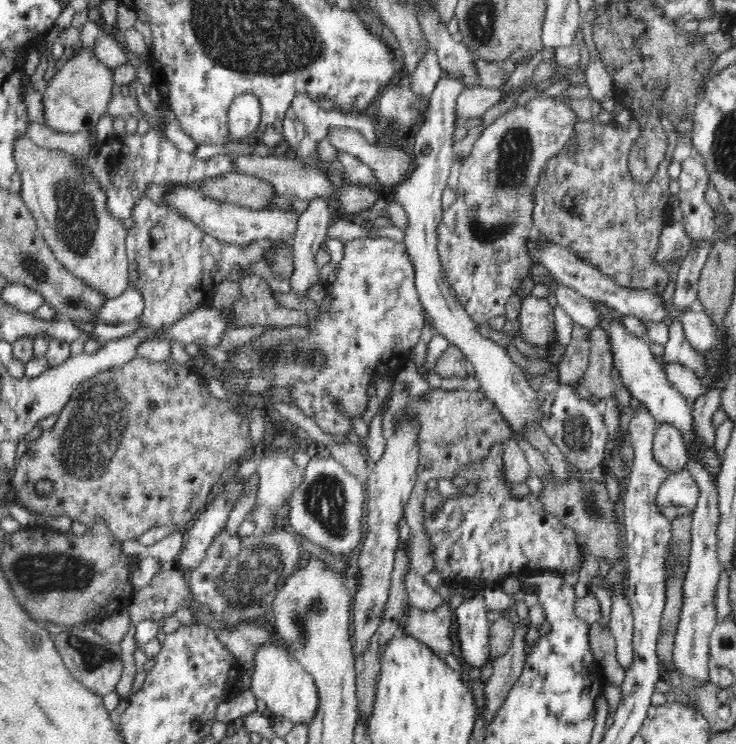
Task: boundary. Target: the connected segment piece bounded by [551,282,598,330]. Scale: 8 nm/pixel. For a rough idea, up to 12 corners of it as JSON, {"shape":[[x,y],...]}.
{"shape":[[561,282],[551,292],[574,323],[598,327],[590,299]]}

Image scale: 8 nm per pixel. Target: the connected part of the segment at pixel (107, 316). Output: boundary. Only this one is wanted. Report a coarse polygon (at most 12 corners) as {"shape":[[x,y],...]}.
{"shape":[[128,288],[96,310],[115,325],[142,316],[143,294]]}

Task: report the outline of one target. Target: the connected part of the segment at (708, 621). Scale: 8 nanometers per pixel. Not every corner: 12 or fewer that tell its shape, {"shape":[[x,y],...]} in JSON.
{"shape":[[698,457],[673,664],[683,680],[709,680],[720,563],[717,483]]}

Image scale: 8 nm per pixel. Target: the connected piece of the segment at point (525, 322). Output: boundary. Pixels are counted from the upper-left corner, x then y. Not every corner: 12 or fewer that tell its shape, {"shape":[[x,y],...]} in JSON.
{"shape":[[528,295],[521,302],[520,336],[556,342],[552,307]]}

